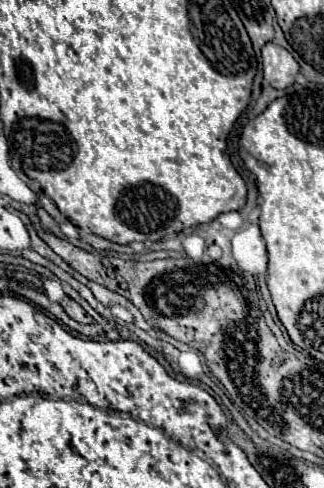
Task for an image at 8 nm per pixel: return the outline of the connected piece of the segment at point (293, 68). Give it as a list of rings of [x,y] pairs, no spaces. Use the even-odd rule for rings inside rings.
[[[267,43],[261,49],[261,57],[263,77],[273,89],[287,89],[293,85],[295,75],[299,73],[299,63],[287,49]]]

